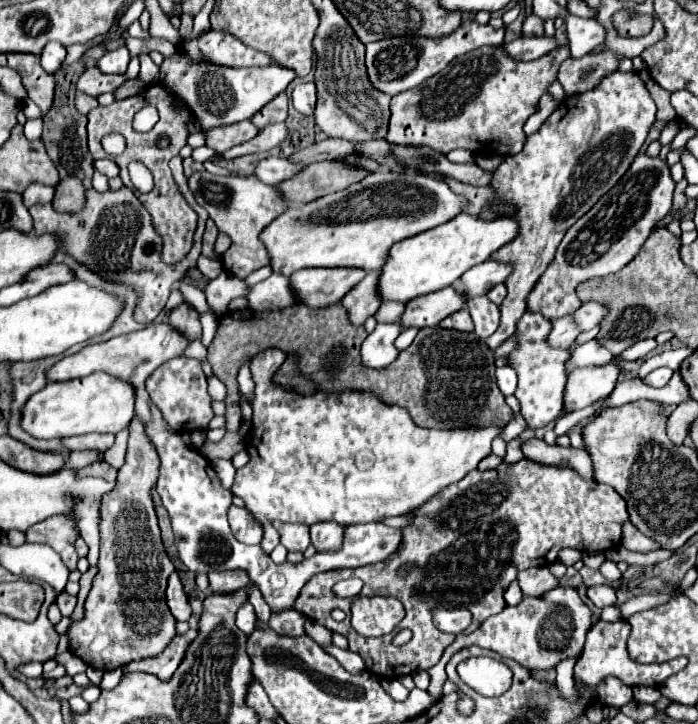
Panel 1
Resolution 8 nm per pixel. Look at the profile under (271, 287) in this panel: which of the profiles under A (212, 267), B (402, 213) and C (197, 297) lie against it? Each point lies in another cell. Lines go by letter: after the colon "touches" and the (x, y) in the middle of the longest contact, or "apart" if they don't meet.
A: apart
B: touches (281, 273)
C: apart

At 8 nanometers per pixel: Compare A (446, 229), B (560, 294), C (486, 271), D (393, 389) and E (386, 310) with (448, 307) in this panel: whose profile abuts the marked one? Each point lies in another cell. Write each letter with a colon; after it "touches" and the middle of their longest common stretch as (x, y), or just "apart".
A: touches (431, 292)
B: apart
C: touches (461, 291)
D: touches (428, 326)
E: touches (402, 313)

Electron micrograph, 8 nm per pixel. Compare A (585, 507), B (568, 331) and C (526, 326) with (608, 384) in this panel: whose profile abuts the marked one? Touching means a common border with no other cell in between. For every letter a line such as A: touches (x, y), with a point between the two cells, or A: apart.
A: apart
B: apart
C: touches (564, 390)

